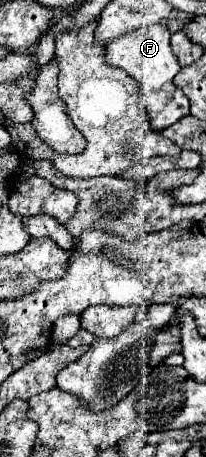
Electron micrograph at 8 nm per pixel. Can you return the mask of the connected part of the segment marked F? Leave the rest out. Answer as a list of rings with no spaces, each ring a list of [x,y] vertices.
[[[152,24],[148,28],[132,30],[120,36],[120,40],[112,40],[112,44],[108,44],[106,48],[106,62],[114,68],[126,70],[132,78],[138,80],[142,90],[142,100],[150,112],[154,130],[164,130],[190,112],[188,98],[172,82],[180,70],[180,64],[170,48],[170,36],[172,32],[164,24]]]

